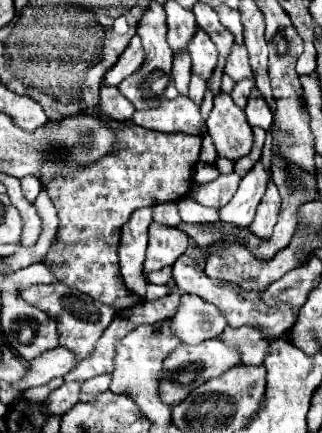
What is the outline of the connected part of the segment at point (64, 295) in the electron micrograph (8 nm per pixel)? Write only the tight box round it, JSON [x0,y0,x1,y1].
[18,282,114,360]

